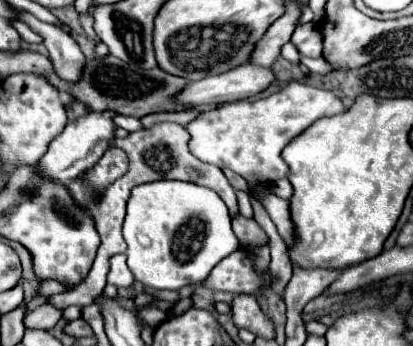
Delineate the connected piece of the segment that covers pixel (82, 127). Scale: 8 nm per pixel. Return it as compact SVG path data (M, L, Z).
M90 112L84 118L78 118L76 122L68 122L64 132L60 134L60 138L52 140L48 152L40 158L38 162L38 174L46 174L52 180L58 180L60 184L70 184L72 180L76 180L84 170L92 168L98 158L106 152L110 140L114 138L114 122L112 118L116 116L116 112Z

